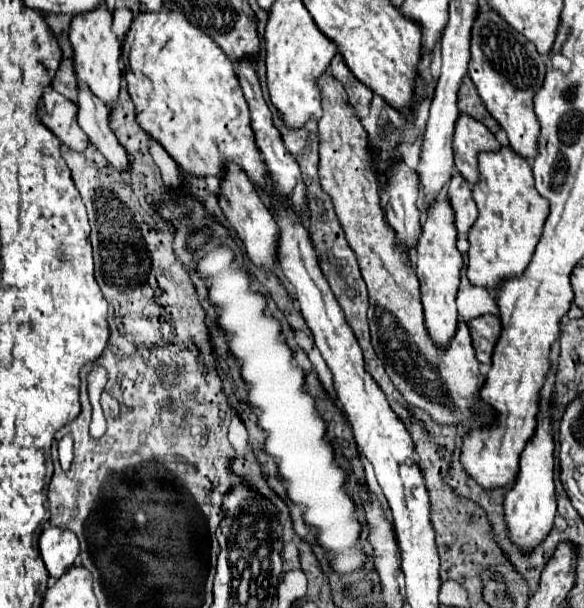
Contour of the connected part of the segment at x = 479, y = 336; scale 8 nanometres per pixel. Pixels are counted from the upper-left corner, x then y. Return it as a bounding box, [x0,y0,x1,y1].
[469,314,501,366]

